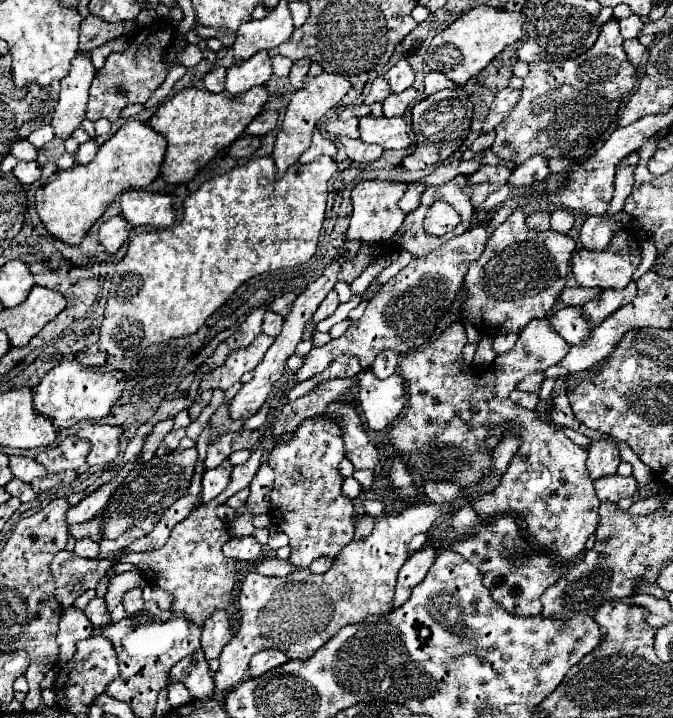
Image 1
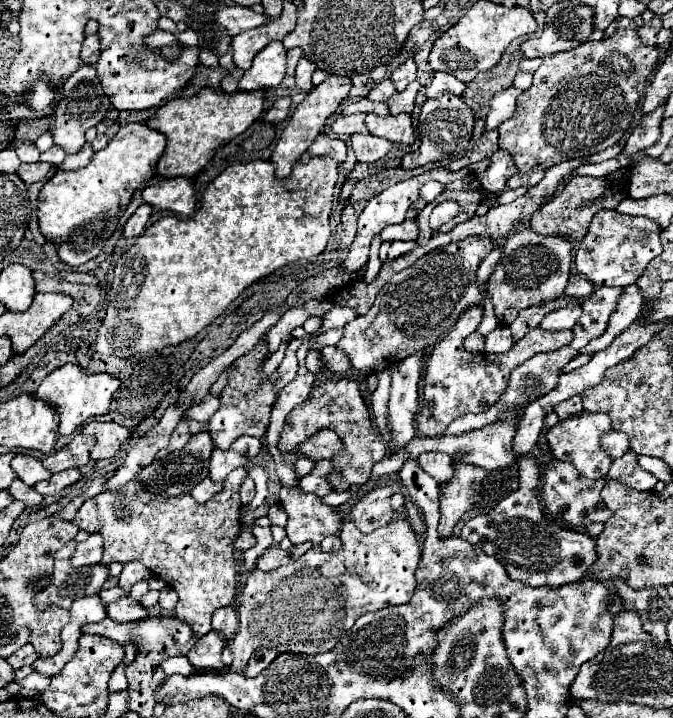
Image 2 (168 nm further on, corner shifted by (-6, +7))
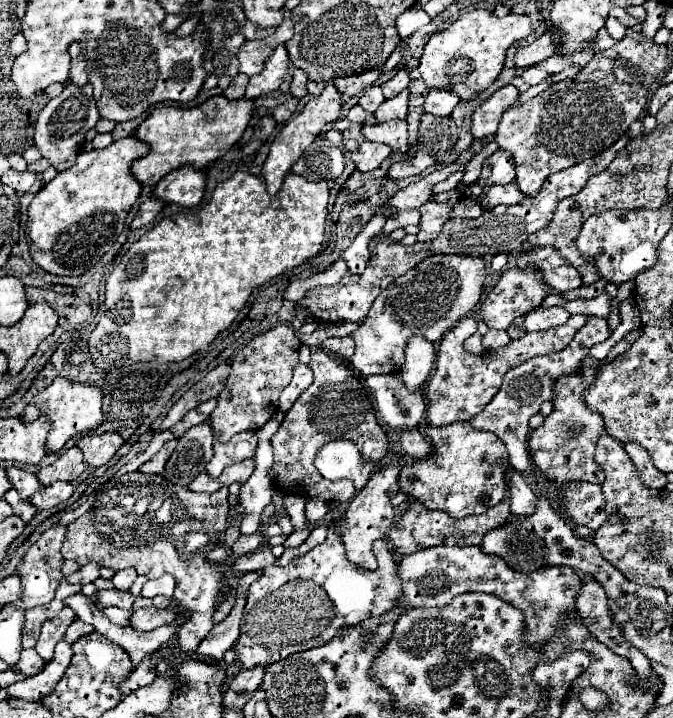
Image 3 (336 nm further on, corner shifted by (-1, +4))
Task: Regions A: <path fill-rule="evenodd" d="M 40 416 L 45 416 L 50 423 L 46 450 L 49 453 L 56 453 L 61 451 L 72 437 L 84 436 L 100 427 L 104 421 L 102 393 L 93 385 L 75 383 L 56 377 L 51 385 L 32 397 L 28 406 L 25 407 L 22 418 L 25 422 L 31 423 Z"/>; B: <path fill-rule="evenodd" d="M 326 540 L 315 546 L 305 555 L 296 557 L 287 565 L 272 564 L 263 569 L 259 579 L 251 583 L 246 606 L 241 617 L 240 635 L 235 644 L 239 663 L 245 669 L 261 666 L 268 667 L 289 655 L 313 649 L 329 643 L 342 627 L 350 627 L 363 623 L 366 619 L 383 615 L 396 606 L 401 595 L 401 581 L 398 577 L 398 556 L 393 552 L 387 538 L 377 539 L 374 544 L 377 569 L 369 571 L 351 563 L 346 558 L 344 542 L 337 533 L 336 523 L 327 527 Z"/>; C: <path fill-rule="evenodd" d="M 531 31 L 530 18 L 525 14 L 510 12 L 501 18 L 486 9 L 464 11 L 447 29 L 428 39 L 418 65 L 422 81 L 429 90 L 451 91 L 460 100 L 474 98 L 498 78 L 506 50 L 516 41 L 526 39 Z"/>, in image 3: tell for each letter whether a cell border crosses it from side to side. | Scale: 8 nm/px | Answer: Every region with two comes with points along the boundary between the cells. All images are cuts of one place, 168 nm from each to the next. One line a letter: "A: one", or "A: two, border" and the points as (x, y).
A: one
B: one
C: one

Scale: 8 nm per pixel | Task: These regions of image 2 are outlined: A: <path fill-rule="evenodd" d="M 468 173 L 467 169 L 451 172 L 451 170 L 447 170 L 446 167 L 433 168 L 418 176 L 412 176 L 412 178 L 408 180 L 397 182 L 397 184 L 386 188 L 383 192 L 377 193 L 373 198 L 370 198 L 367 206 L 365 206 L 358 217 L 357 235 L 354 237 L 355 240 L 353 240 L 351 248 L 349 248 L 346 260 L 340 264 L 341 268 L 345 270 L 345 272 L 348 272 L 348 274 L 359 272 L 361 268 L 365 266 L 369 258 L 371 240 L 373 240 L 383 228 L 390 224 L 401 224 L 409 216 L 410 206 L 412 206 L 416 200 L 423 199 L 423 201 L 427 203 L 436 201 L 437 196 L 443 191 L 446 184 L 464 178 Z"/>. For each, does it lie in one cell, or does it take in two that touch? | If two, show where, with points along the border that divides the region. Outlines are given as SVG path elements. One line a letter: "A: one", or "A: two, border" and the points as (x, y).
A: two, border (444, 185), (435, 180), (427, 181), (418, 190), (419, 198)

